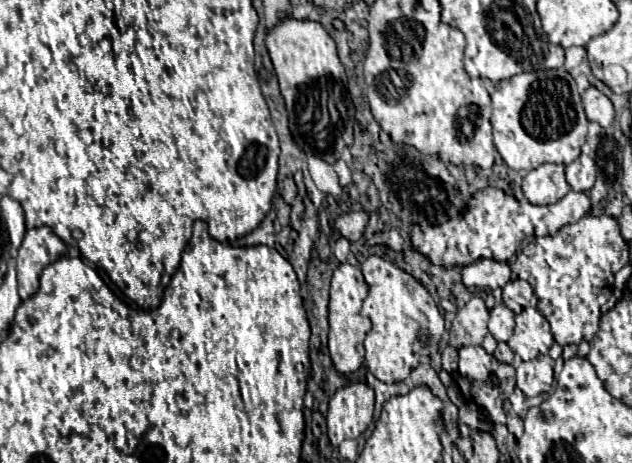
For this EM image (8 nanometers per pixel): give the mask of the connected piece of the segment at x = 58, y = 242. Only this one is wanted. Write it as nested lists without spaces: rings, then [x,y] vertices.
[[[39,226],[25,232],[23,244],[17,252],[17,282],[19,282],[19,296],[25,300],[29,298],[39,286],[41,270],[67,254],[67,244],[49,228]]]

